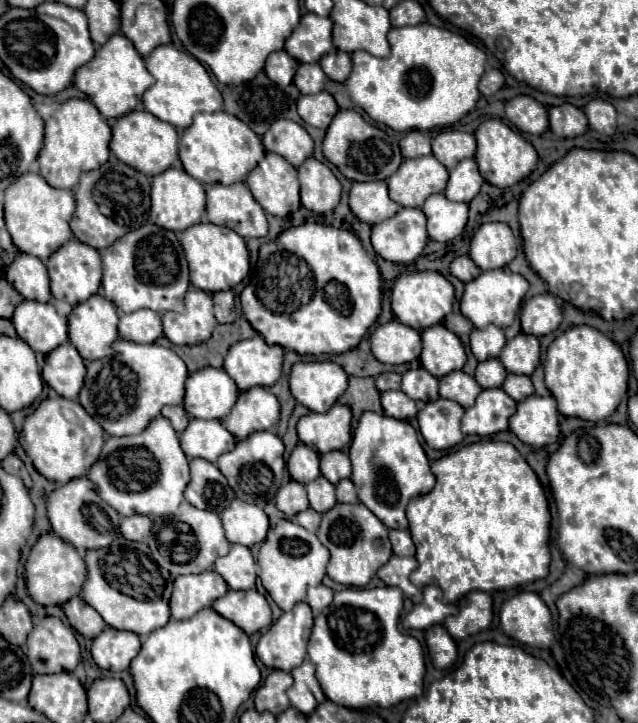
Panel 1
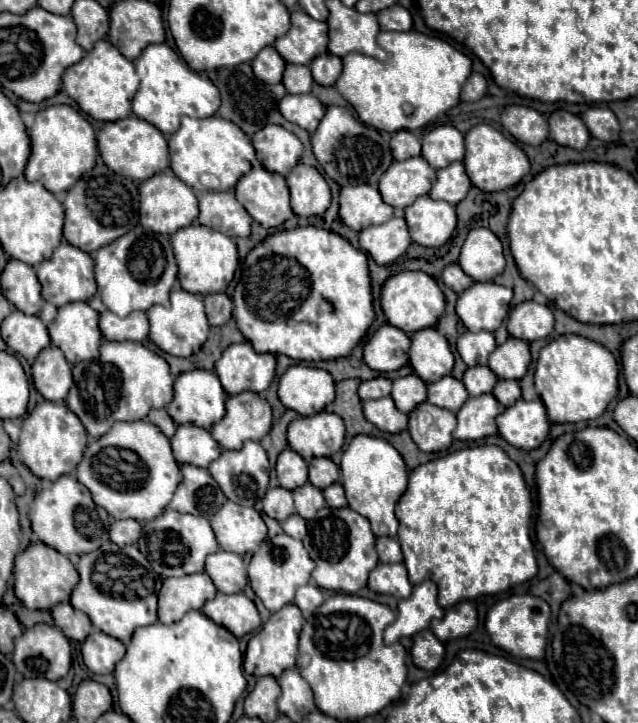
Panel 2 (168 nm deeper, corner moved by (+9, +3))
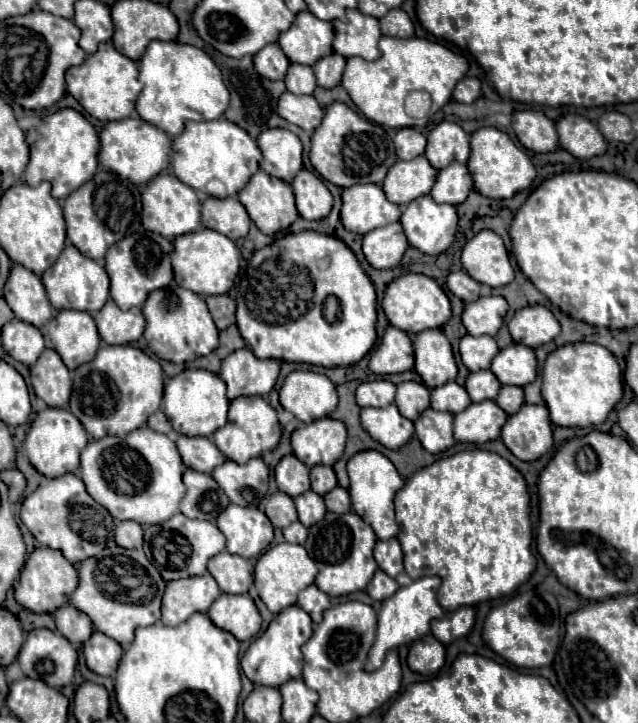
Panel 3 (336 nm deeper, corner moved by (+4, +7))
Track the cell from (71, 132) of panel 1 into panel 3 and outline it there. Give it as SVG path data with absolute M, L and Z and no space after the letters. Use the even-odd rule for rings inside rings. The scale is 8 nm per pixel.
M60 109L52 115L42 117L42 123L26 133L30 145L30 163L24 171L24 181L28 185L38 185L40 181L52 183L52 195L64 199L68 193L90 181L98 167L100 141L94 125L76 109Z

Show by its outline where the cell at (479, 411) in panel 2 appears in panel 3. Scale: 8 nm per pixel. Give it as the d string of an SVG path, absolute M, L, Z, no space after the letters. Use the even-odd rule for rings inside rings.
M496 401L472 403L454 415L454 439L460 443L486 443L500 437L500 429L508 419Z

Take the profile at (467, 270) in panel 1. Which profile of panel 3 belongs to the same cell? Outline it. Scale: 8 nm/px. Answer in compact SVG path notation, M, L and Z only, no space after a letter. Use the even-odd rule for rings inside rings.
M452 271L446 279L446 285L464 303L480 297L480 283L476 279L472 279L466 271Z

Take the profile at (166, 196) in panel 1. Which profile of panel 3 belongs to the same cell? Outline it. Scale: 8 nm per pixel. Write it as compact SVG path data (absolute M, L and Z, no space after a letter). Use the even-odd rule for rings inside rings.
M160 173L156 175L144 189L142 193L142 225L148 231L160 233L162 237L174 239L178 235L196 231L200 227L200 201L198 195L192 187L188 187L186 183L182 183L176 175L170 173Z

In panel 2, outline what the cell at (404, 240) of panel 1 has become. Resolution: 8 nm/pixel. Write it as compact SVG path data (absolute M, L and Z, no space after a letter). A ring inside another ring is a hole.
M393 217L387 223L367 227L359 233L359 243L365 253L369 253L377 265L395 263L409 247L411 237L403 217Z

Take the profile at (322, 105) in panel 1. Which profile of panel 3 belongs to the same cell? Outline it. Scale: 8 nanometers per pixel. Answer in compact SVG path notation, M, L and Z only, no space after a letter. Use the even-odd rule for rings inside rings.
M286 91L280 95L278 115L312 135L316 125L320 125L324 117L324 109L320 107L314 95L294 95Z

